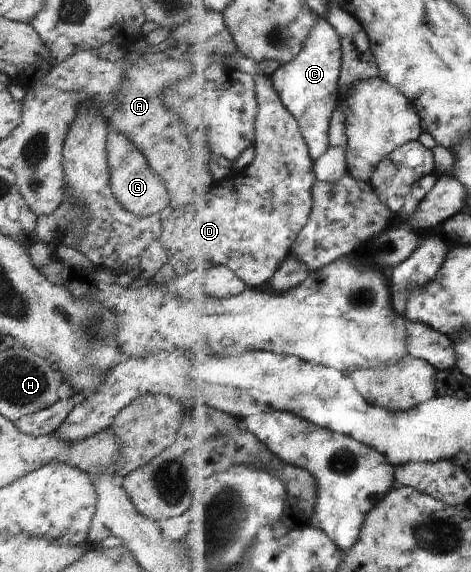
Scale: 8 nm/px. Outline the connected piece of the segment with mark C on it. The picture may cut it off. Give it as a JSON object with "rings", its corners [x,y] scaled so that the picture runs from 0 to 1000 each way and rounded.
{"rings":[[[679,31],[654,68],[654,82],[577,133],[603,184],[635,208],[645,243],[652,243],[662,278],[671,283],[696,267],[703,255],[705,208],[726,171],[722,136],[728,114],[728,68],[701,35]]]}

